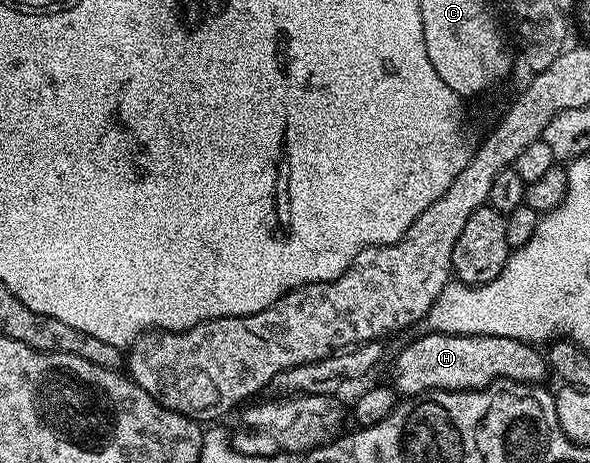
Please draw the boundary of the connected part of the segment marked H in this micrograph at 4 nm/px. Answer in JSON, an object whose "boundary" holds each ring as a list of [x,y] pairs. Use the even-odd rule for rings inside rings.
{"boundary":[[[426,333],[413,339],[391,366],[389,382],[400,396],[426,394],[429,390],[483,390],[502,378],[539,384],[549,374],[544,351],[530,342],[488,334]]]}

